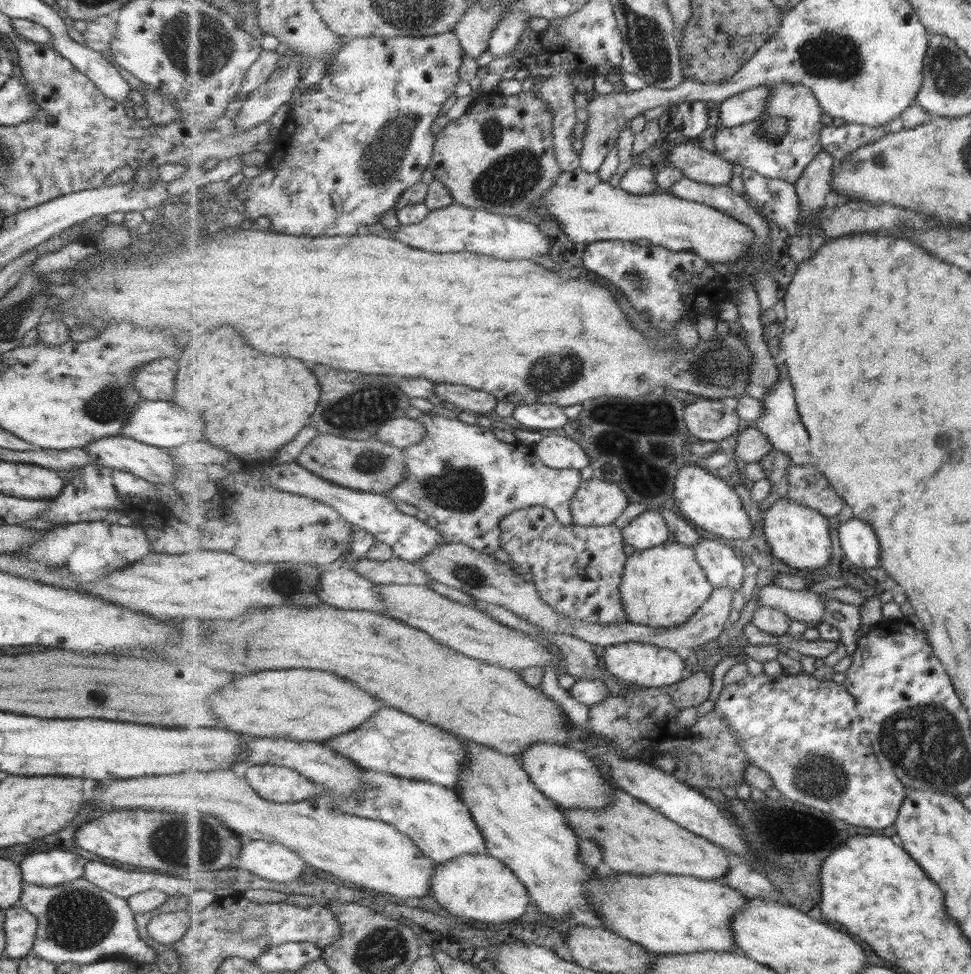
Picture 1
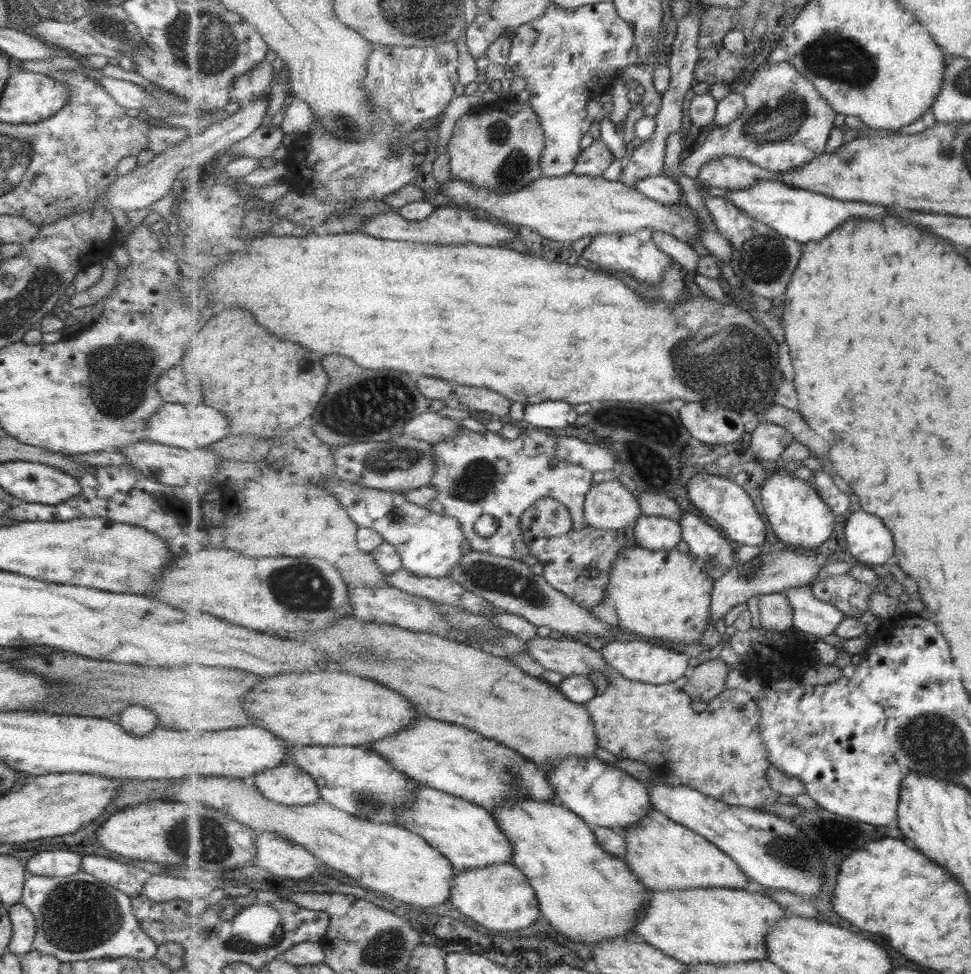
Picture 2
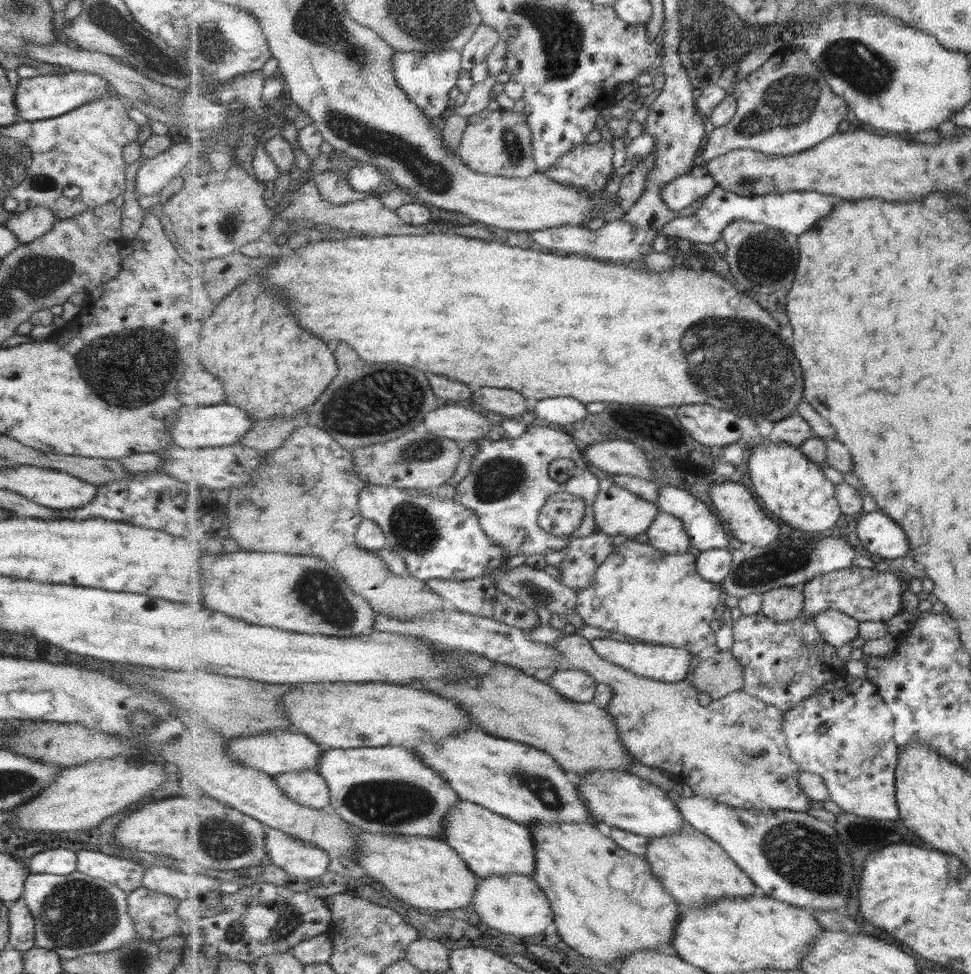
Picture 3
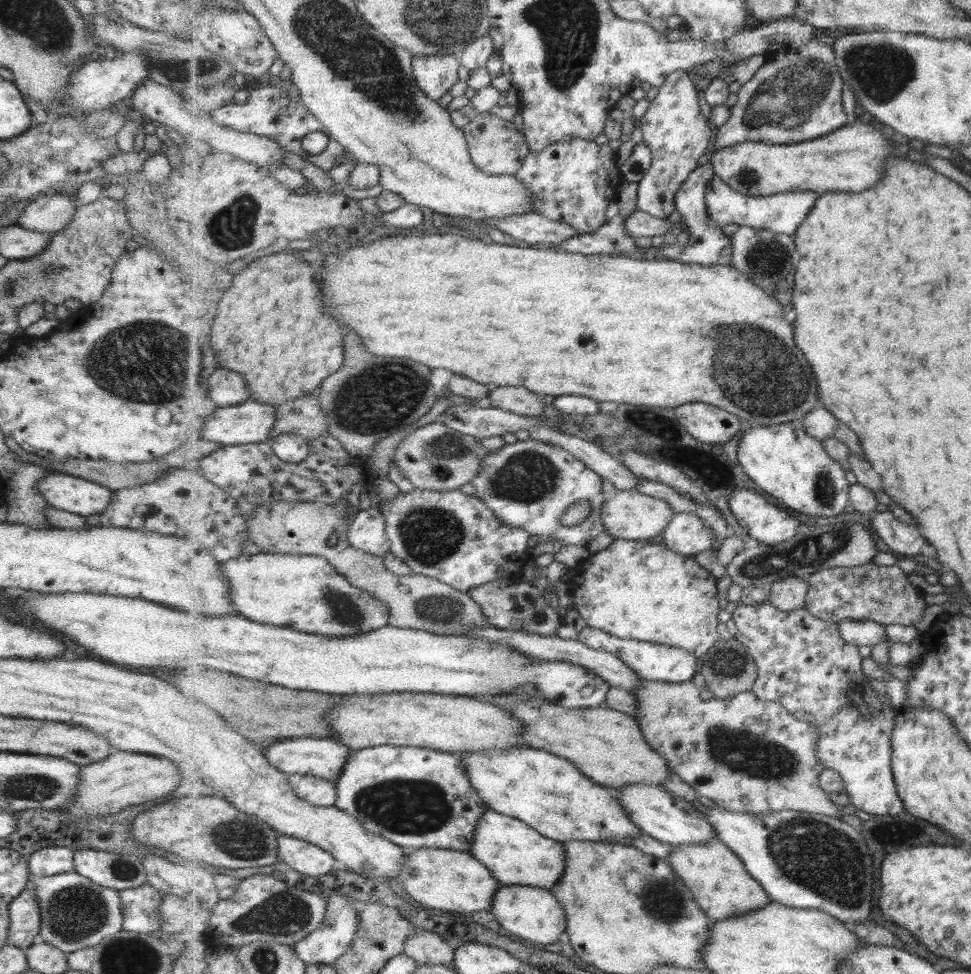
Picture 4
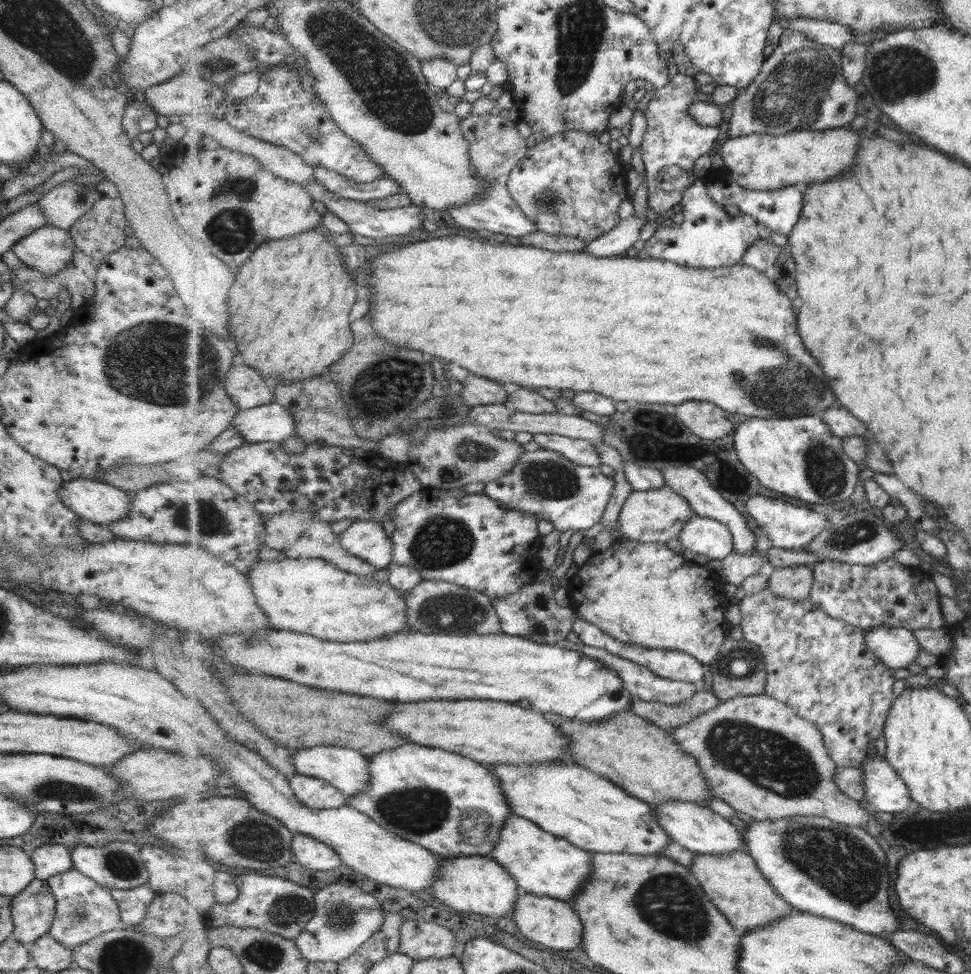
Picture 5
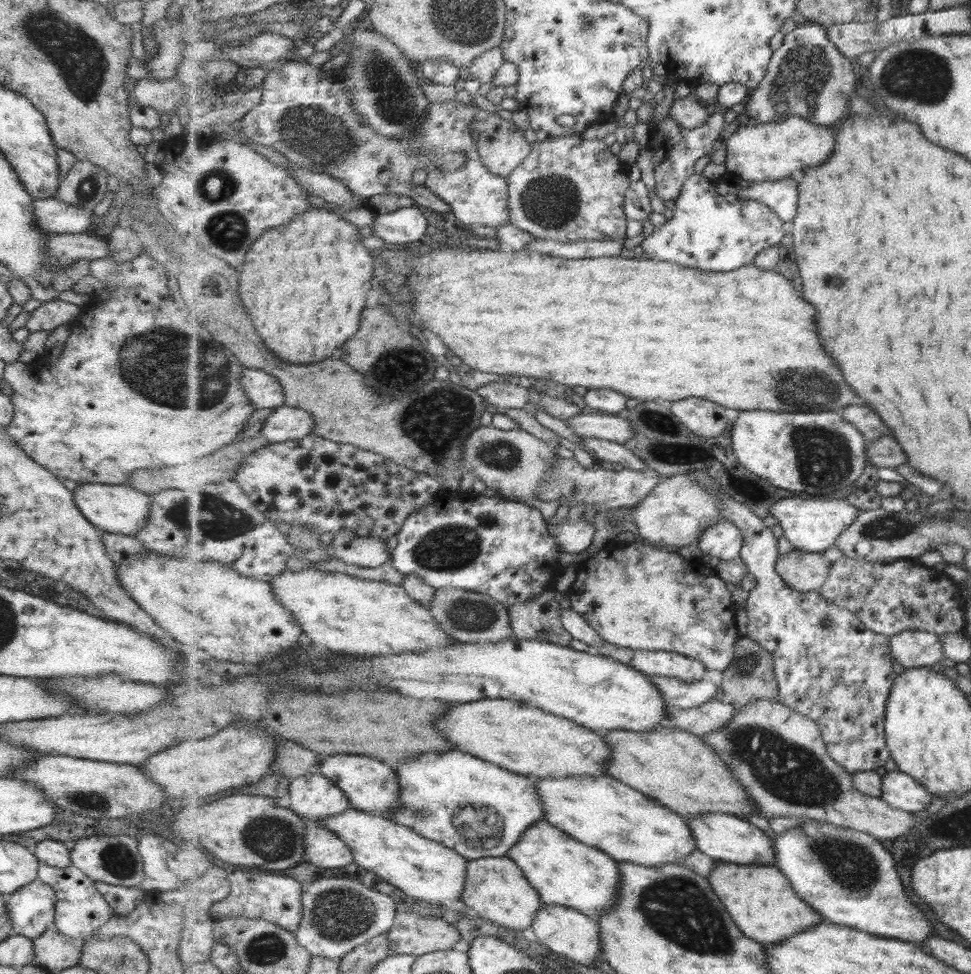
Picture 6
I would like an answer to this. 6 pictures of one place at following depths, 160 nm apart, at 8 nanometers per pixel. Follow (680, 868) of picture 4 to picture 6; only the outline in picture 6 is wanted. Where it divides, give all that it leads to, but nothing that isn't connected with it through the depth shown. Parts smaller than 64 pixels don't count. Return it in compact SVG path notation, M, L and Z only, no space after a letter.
M718 861L708 879L743 934L764 945L781 942L799 931L825 921L822 914L813 910L796 893L787 875L777 866Z

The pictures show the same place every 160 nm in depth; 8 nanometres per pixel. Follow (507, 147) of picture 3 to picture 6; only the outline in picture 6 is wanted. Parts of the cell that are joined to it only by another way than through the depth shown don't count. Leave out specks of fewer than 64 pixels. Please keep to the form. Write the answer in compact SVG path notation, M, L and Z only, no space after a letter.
M478 107L472 126L478 143L479 155L483 159L483 164L493 174L508 177L531 155L533 145L525 140L523 130L519 125L501 118L497 113L491 113L487 109Z

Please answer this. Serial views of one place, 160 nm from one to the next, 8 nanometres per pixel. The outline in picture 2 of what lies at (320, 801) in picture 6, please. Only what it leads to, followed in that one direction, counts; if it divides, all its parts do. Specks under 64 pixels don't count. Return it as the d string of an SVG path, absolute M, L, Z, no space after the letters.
M295 764L259 772L254 776L254 785L265 798L284 805L313 804L322 797L318 782Z

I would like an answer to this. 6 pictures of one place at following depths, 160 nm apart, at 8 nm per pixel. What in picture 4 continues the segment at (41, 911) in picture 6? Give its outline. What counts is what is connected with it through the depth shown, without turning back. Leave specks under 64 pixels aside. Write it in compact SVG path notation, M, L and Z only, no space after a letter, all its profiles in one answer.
M31 878L22 890L8 904L9 926L5 944L26 950L35 942L39 928L39 911L32 893Z

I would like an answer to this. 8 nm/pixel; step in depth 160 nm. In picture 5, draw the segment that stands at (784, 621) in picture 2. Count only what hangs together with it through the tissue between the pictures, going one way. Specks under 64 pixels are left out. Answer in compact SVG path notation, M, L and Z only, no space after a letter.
M805 565L790 566L785 568L769 570L770 587L775 594L783 598L791 598L793 600L807 600L815 582L814 569L809 570Z

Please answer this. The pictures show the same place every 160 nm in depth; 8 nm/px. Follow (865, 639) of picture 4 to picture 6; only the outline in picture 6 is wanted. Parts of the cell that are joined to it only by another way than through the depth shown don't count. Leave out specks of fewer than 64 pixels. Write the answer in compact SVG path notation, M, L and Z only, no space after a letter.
M907 630L890 638L890 655L906 669L928 667L946 657L941 636L933 632Z

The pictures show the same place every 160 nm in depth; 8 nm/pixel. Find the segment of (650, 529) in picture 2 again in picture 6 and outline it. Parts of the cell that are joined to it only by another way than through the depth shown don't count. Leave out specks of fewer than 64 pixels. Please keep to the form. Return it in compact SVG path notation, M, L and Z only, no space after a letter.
M725 520L715 522L715 526L709 526L709 530L703 532L697 544L703 555L729 561L741 556L744 538L739 527Z

